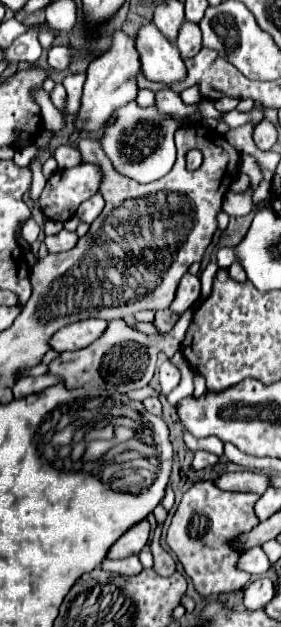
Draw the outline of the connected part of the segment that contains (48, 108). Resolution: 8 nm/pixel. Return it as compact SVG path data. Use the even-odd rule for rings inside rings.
M41 88L39 92L35 92L39 104L41 104L41 112L43 112L43 124L47 130L51 132L59 132L65 128L65 116L59 114L59 110L49 102L49 94Z

